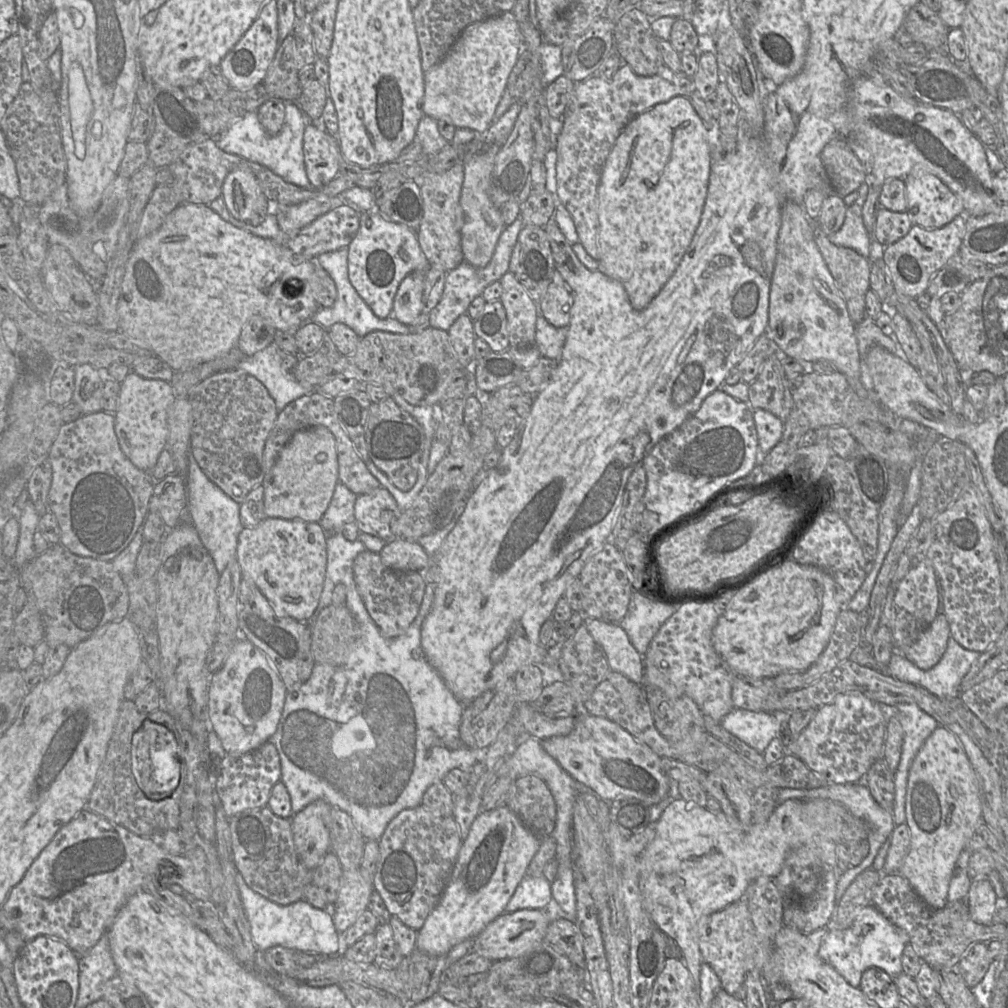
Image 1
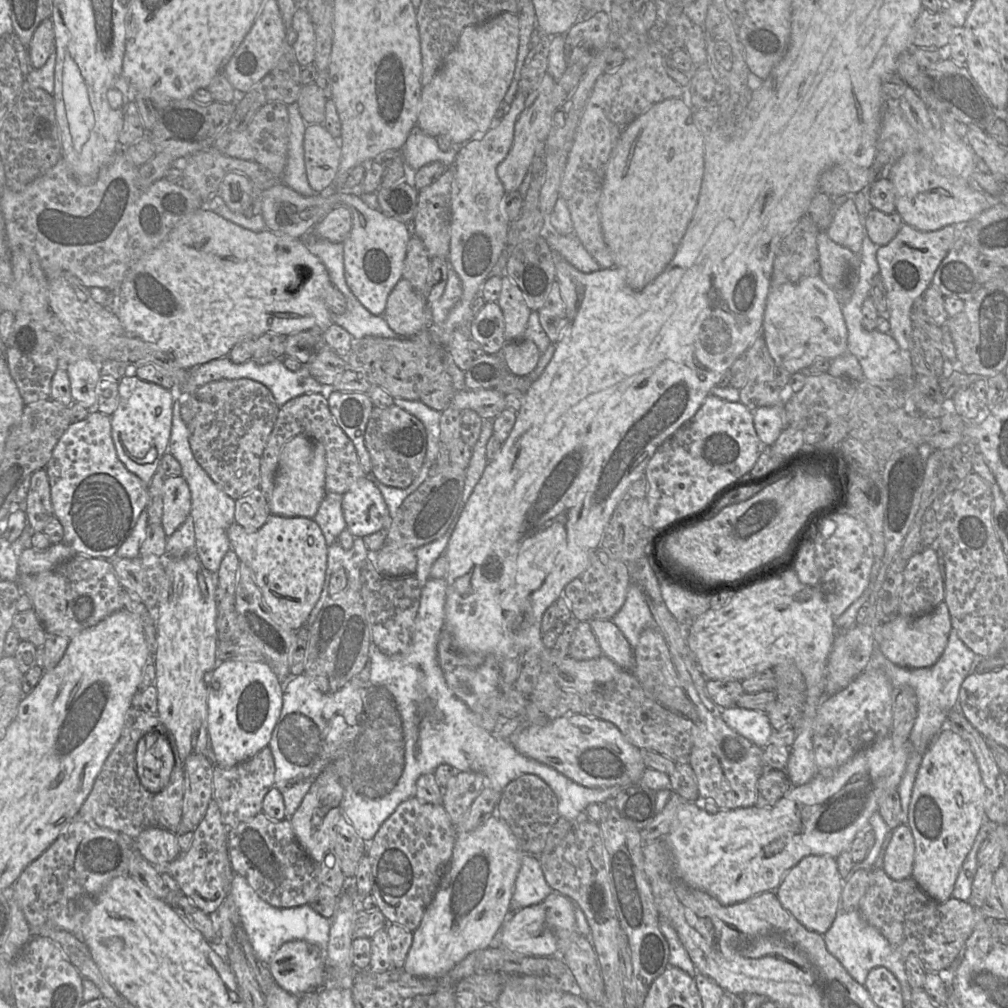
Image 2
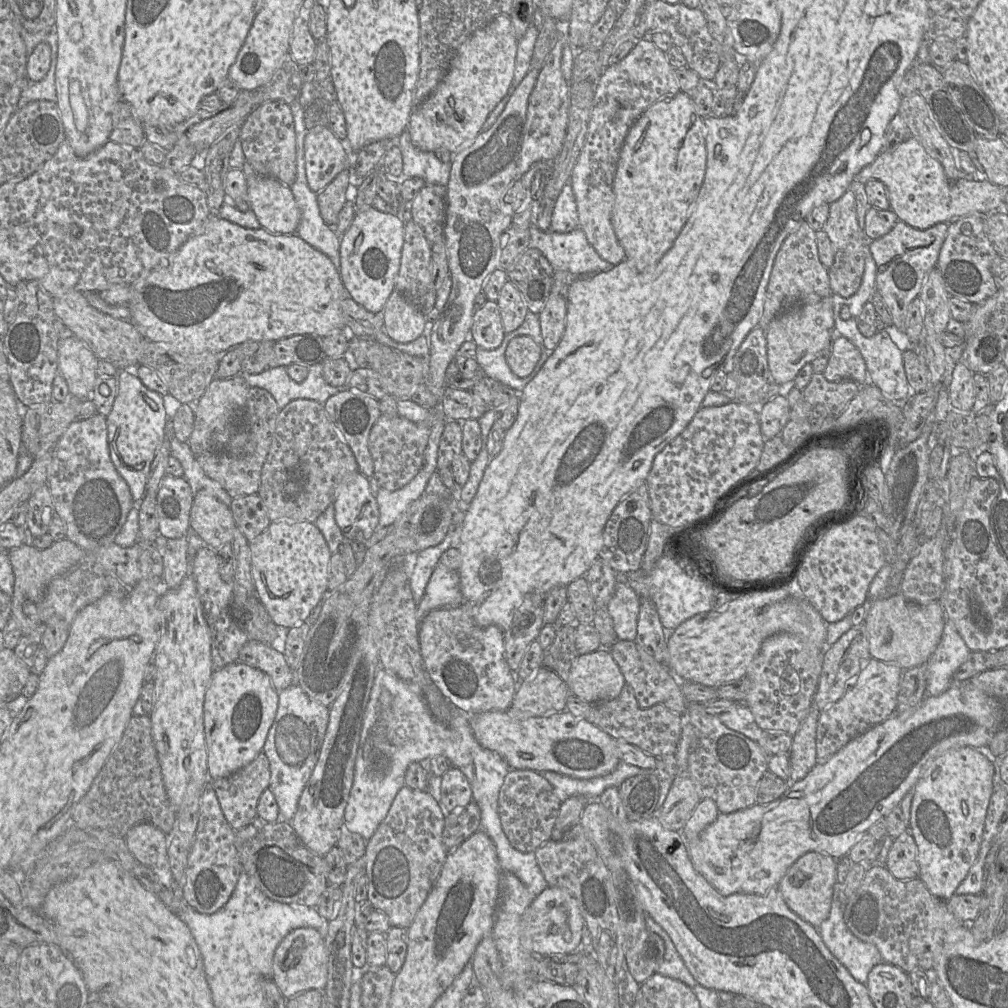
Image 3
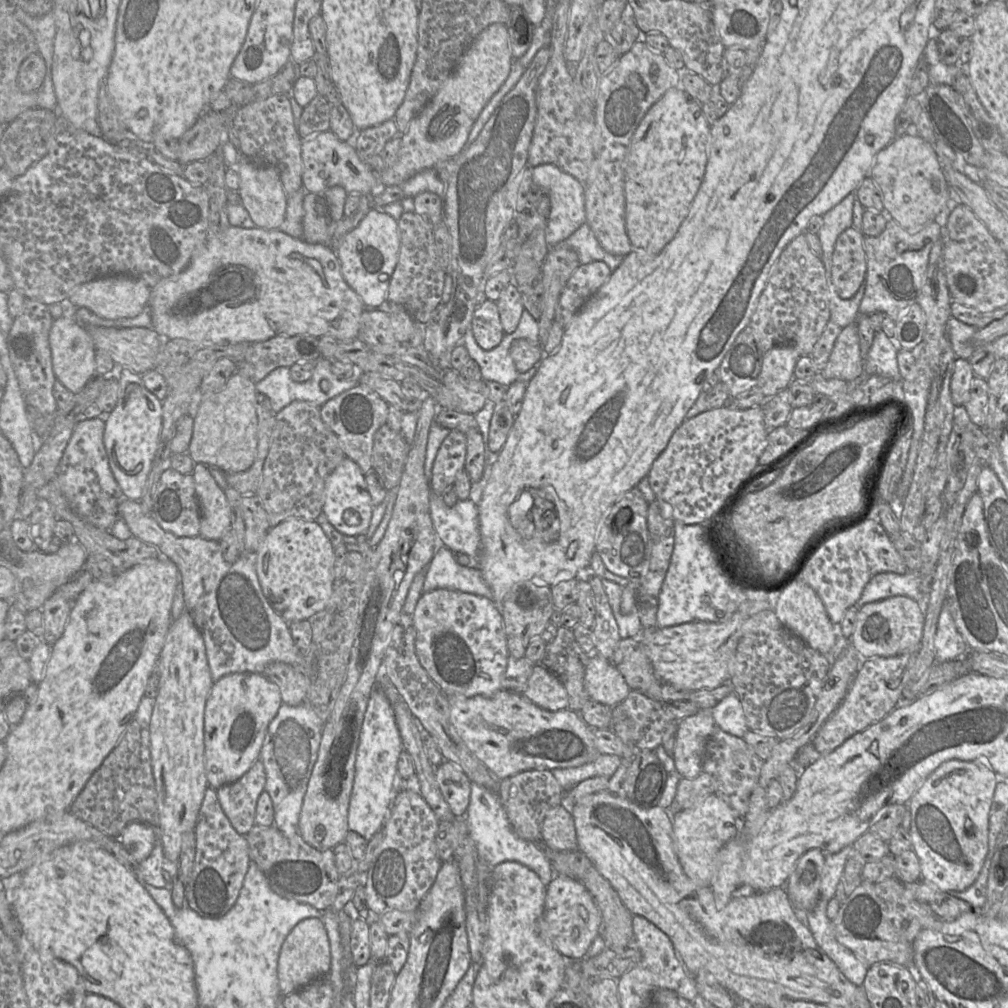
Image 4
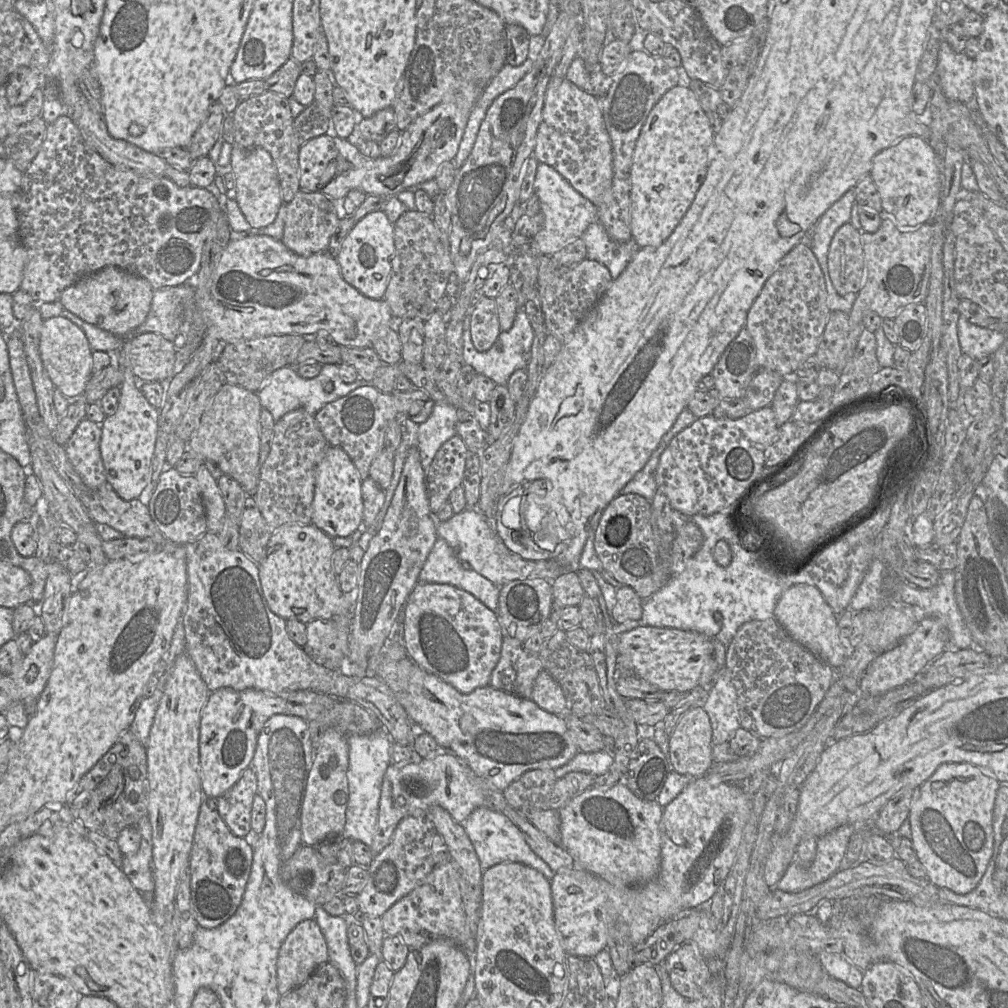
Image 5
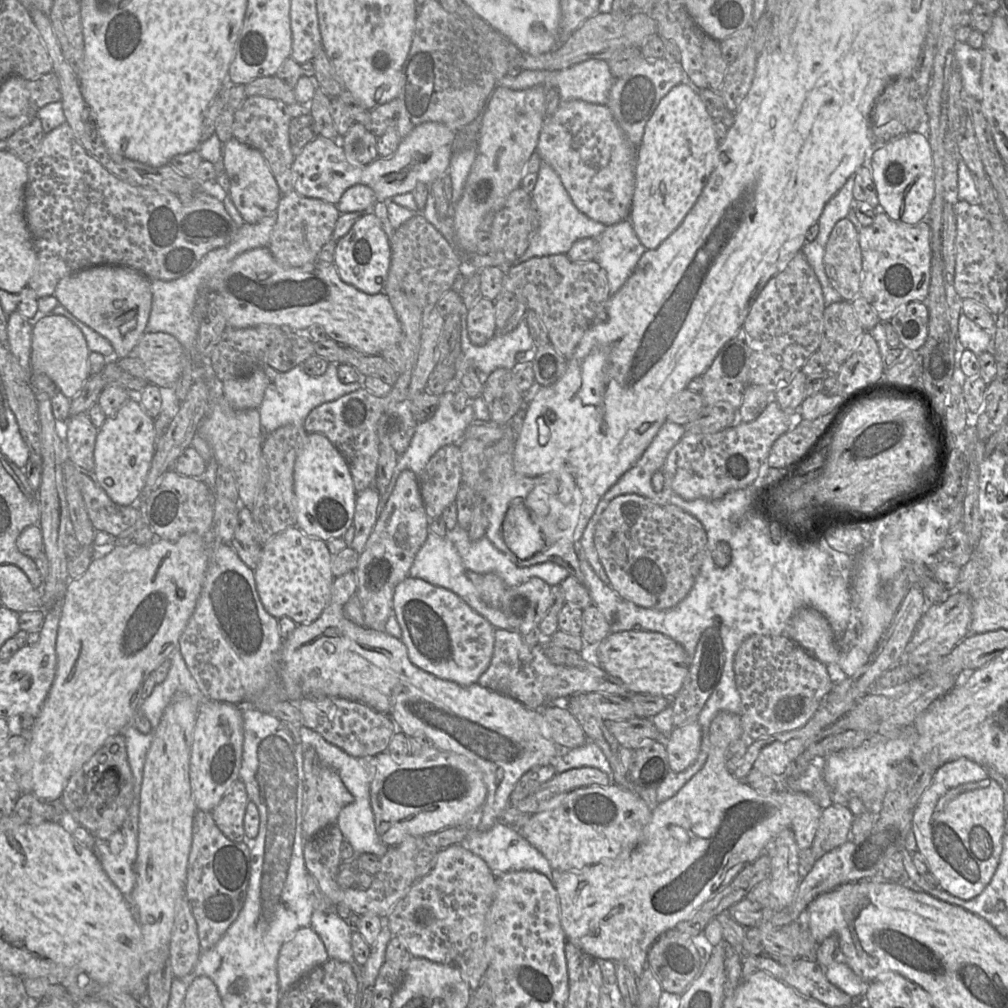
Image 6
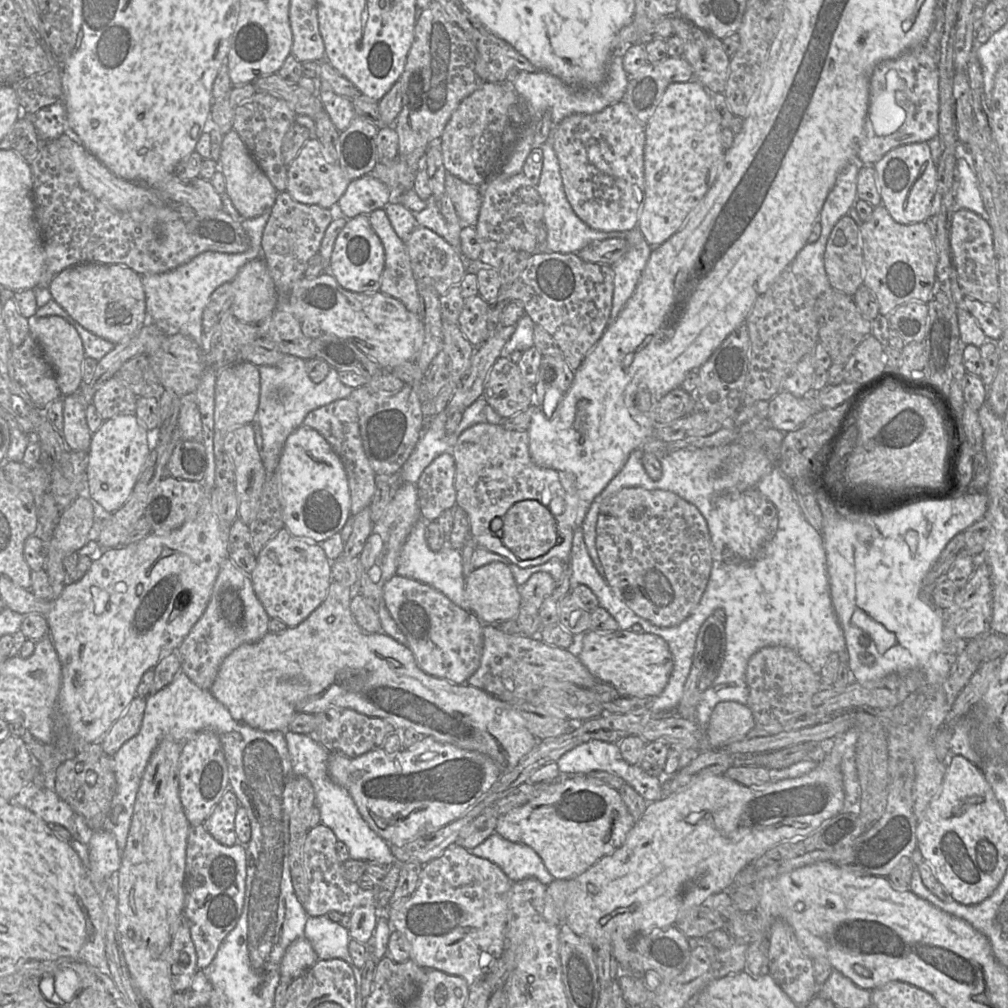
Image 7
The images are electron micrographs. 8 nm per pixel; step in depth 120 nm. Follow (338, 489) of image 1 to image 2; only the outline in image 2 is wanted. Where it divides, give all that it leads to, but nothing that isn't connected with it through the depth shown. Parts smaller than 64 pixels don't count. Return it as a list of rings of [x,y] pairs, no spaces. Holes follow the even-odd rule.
[[[327,493],[314,521],[320,526],[327,546],[338,542],[338,537],[347,528],[342,510],[343,495]]]

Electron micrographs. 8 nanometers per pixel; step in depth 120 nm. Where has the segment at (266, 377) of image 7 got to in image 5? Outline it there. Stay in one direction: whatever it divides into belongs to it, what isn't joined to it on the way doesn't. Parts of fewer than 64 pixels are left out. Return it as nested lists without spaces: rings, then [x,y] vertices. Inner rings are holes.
[[[324,364],[320,374],[312,379],[302,378],[296,371],[296,367],[283,367],[272,372],[259,389],[258,396],[262,408],[267,409],[273,416],[275,422],[285,414],[296,410],[304,409],[310,415],[315,416],[324,406],[334,402],[355,389],[371,384],[361,378],[357,378],[353,383],[345,383],[339,377],[339,365]],[[333,382],[334,388],[330,393],[324,391],[324,384]]]

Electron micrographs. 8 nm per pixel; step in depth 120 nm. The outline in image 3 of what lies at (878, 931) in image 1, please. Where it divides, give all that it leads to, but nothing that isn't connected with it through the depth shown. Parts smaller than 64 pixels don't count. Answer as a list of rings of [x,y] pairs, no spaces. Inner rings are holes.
[[[835,883],[829,916],[817,930],[832,955],[856,981],[866,984],[871,969],[884,961],[873,944],[860,940],[848,929],[839,897],[842,885]]]

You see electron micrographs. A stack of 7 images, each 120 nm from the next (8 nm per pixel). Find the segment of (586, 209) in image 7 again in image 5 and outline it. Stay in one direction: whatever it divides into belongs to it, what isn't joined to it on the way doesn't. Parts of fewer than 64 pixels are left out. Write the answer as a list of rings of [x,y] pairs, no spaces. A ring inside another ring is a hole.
[[[551,77],[533,156],[553,167],[582,196],[598,207],[613,178],[612,145],[597,97],[566,78]]]

